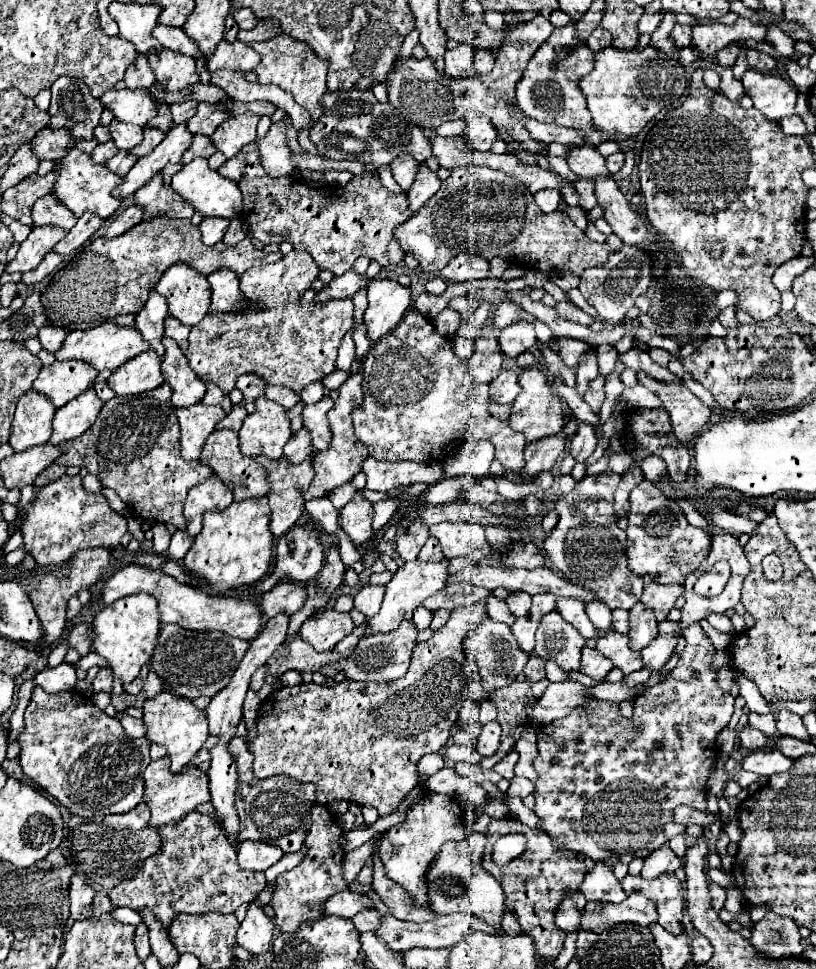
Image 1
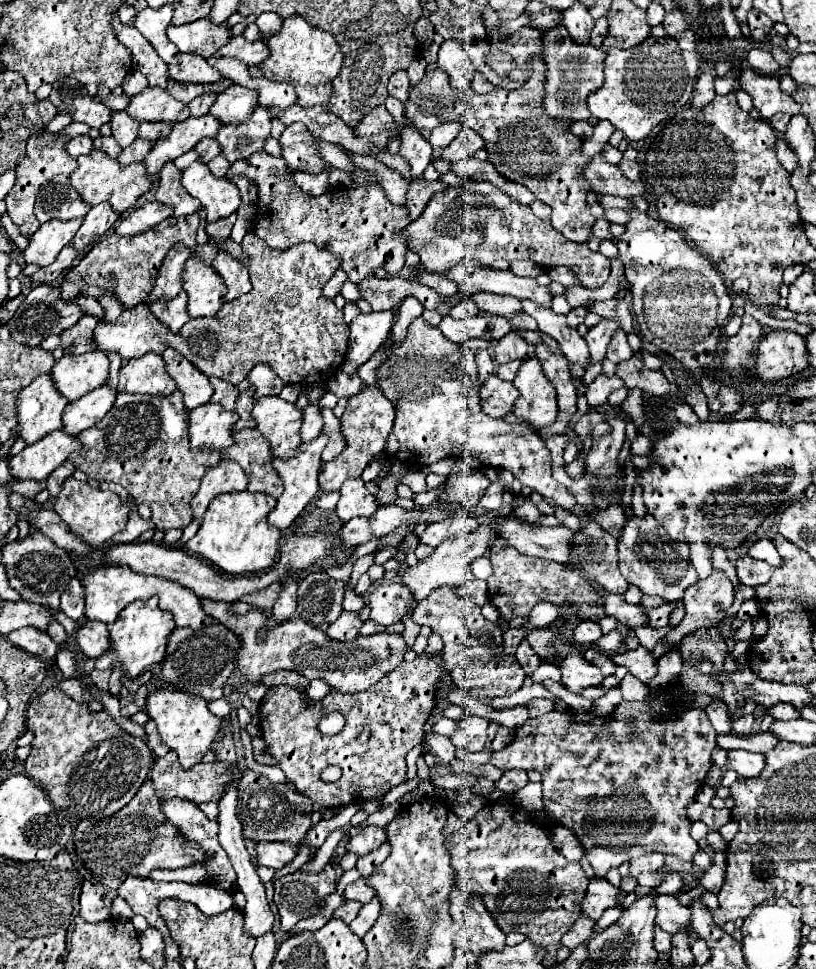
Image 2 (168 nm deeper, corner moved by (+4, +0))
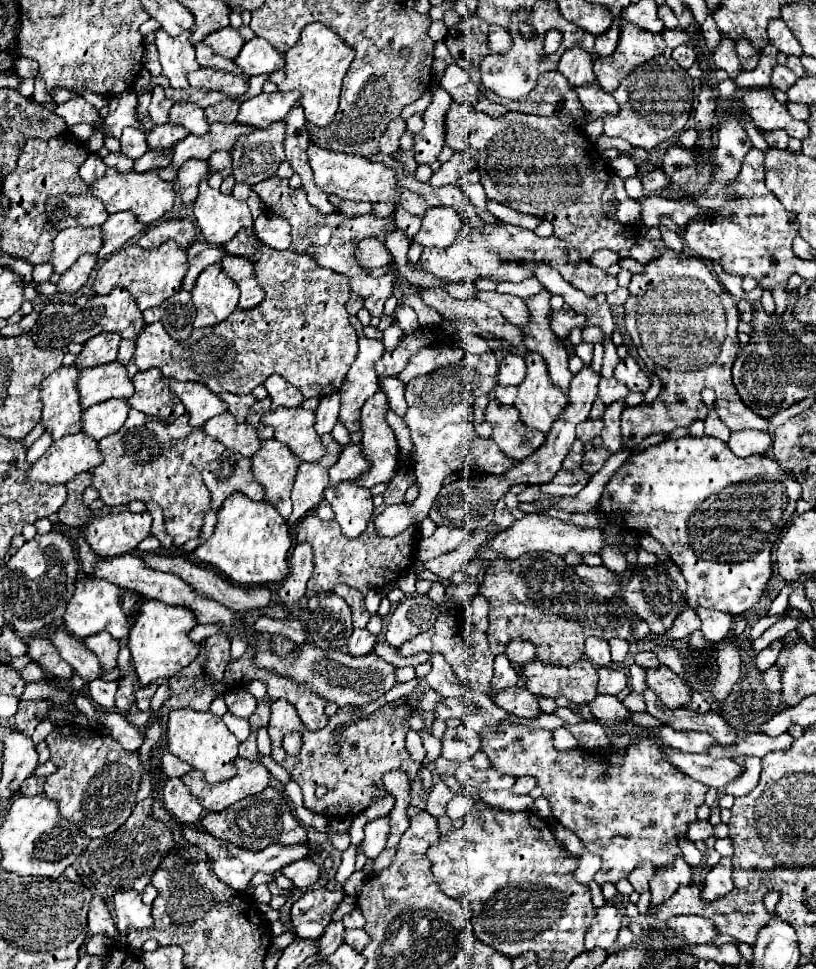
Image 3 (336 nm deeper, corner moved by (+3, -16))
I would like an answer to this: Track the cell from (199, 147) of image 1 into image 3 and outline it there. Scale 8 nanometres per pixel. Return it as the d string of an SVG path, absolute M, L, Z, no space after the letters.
M216 152L208 158L208 164L210 164L210 170L212 172L218 172L222 174L224 178L232 174L232 158L230 158L230 152Z

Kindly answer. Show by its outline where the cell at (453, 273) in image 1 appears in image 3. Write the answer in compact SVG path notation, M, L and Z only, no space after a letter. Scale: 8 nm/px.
M552 310L552 316L548 316L548 318L550 318L552 332L556 332L556 336L560 336L560 338L566 338L570 328L574 328L574 326L584 328L584 324L586 324L584 314L578 314L574 310L568 310L568 312Z

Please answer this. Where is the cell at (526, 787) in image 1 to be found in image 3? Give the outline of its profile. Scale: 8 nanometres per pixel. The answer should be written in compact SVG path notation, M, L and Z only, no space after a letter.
M522 776L512 786L512 792L518 794L518 796L526 796L526 794L530 794L534 790L534 786L536 786L536 780L532 776Z

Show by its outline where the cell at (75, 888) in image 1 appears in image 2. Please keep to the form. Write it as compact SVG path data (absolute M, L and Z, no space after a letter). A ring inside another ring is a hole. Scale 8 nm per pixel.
M83 882L83 892L81 892L81 910L79 916L85 922L97 924L101 920L107 920L111 916L111 894L105 892L103 886L95 886L91 882ZM109 896L109 900L107 900Z

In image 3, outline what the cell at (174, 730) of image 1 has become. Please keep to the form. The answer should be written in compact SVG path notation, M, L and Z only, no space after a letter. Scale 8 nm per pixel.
M192 708L170 710L166 728L166 750L180 760L188 762L194 770L204 772L206 782L228 780L236 774L234 758L238 754L238 738L226 728L220 716L212 712L196 712Z

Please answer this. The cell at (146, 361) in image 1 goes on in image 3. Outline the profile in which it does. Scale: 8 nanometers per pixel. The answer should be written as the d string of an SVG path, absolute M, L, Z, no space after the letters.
M158 368L138 372L132 378L132 384L134 394L132 398L128 398L128 404L132 408L164 422L176 420L180 414L184 414L184 404L180 404L180 400L168 386L168 380L160 374Z

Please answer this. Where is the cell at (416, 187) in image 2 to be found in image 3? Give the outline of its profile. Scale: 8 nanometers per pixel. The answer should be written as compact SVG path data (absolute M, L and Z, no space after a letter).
M428 208L422 218L422 228L414 236L414 242L420 246L448 246L456 240L462 222L452 208Z

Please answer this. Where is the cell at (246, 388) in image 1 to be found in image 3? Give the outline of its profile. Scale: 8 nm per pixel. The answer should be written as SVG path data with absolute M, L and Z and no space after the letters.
M276 374L268 376L268 380L264 382L264 388L272 398L270 410L276 410L278 406L300 406L300 402L304 400L304 396L296 388L292 388L290 384L284 384L284 378Z

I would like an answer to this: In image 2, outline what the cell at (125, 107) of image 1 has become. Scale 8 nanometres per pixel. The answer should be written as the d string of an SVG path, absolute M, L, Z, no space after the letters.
M151 86L131 98L127 112L139 122L179 122L191 116L189 104L175 100L167 90Z

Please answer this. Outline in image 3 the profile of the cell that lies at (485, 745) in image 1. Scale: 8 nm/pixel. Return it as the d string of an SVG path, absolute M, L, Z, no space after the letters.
M464 724L454 730L446 730L442 738L442 756L448 760L464 762L472 758L478 750L480 750L480 734Z

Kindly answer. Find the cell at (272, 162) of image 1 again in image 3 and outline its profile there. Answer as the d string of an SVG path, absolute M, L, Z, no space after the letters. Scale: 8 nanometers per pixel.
M316 144L308 146L308 164L314 172L316 186L326 194L336 194L346 200L366 202L394 202L396 200L396 176L390 168L380 162L368 162L364 156L348 156L344 152L332 152Z

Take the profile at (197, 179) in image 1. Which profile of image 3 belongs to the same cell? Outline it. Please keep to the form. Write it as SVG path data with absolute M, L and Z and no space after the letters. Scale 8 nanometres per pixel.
M200 182L198 198L194 202L194 216L202 238L210 244L228 242L240 228L252 228L252 216L246 202L226 196Z

